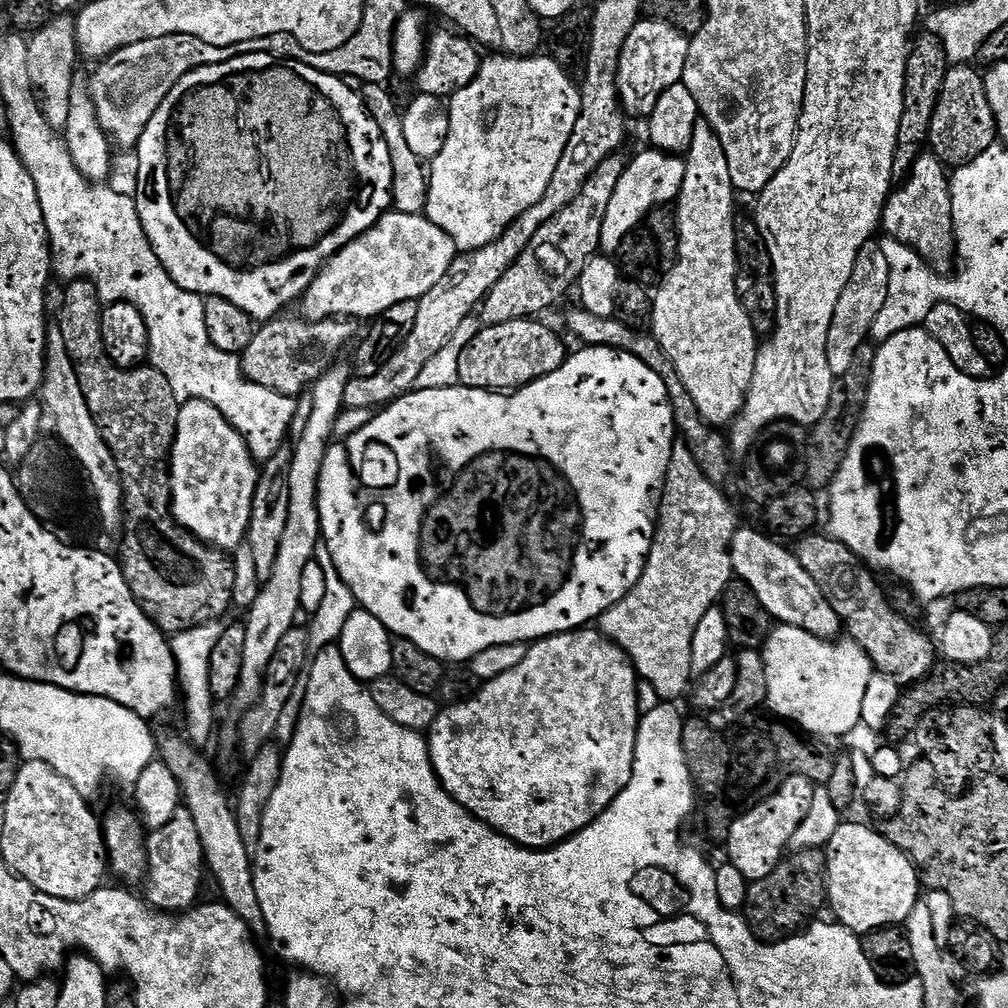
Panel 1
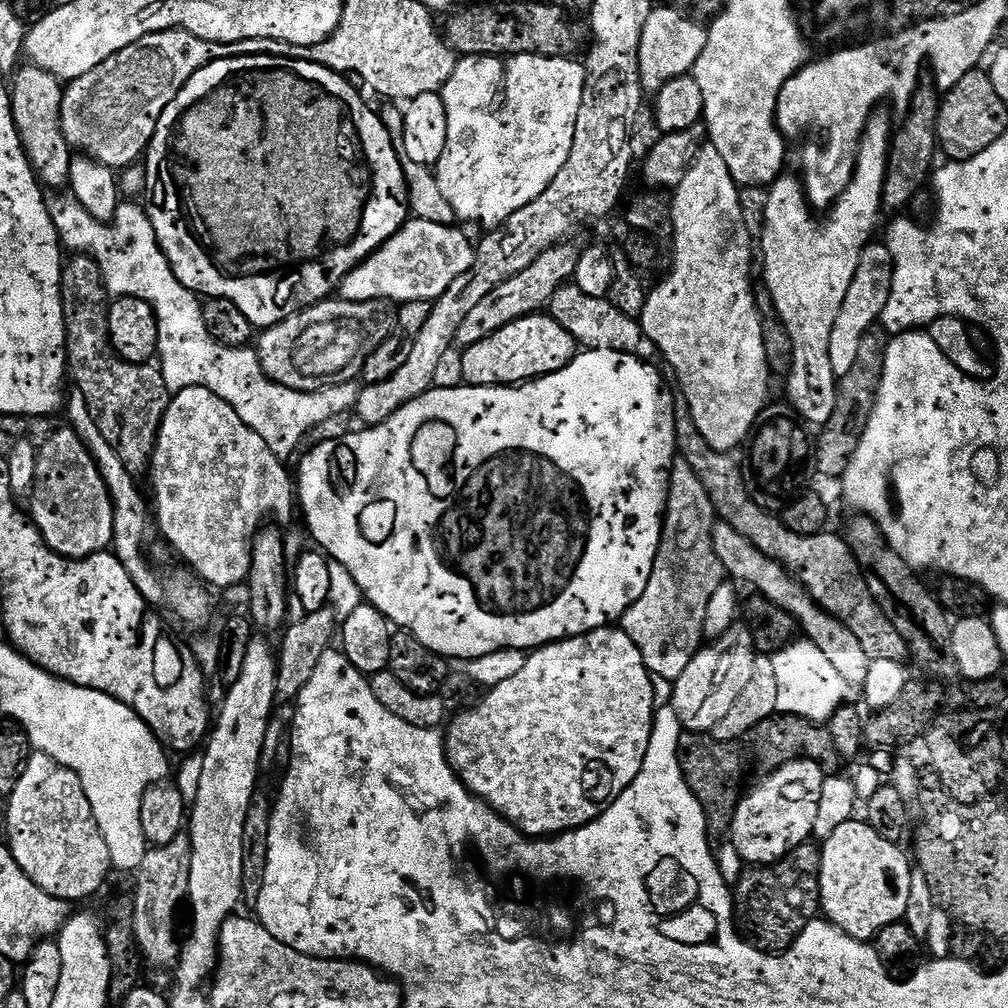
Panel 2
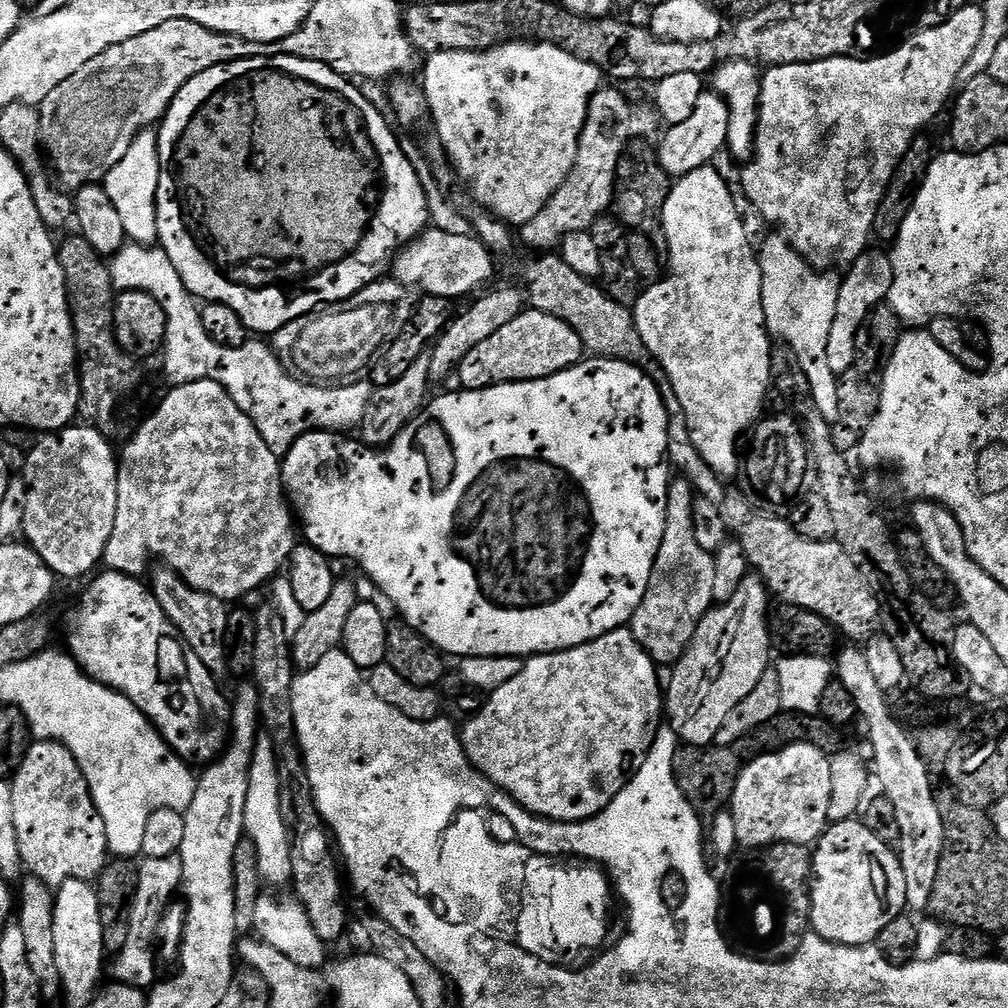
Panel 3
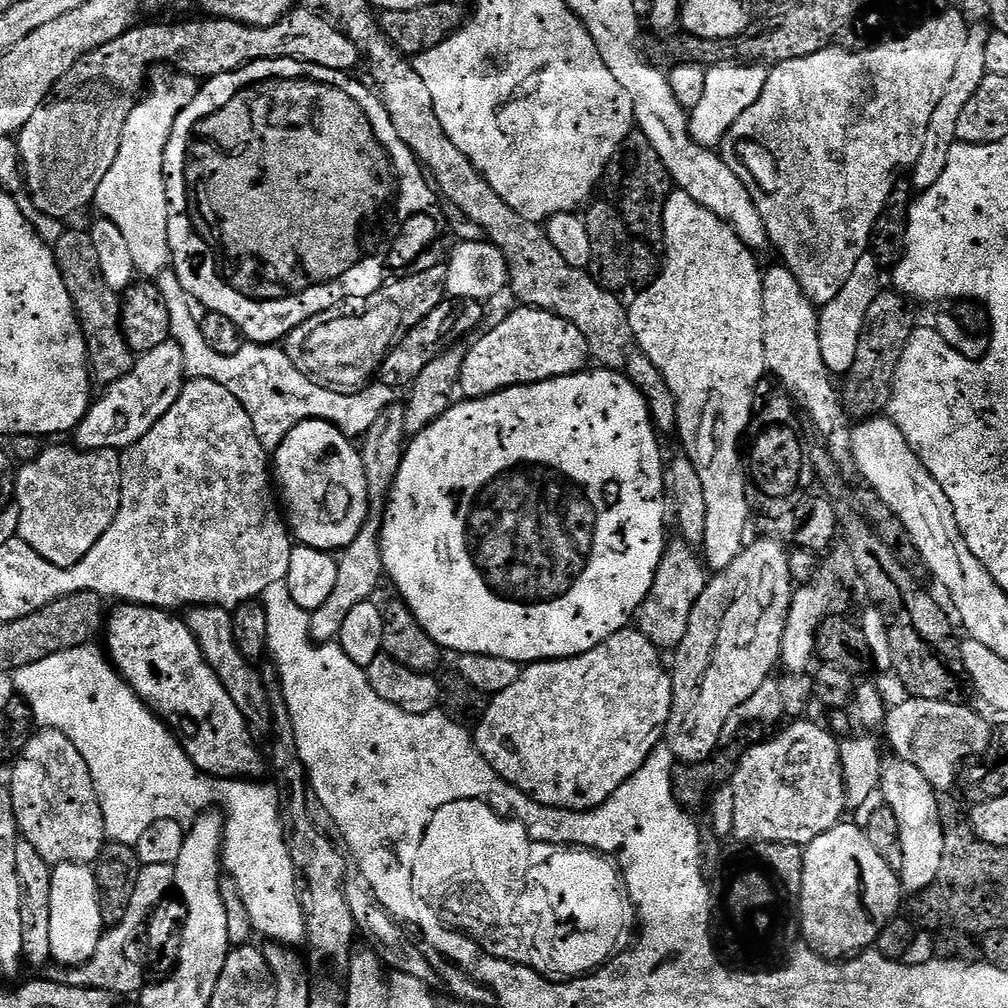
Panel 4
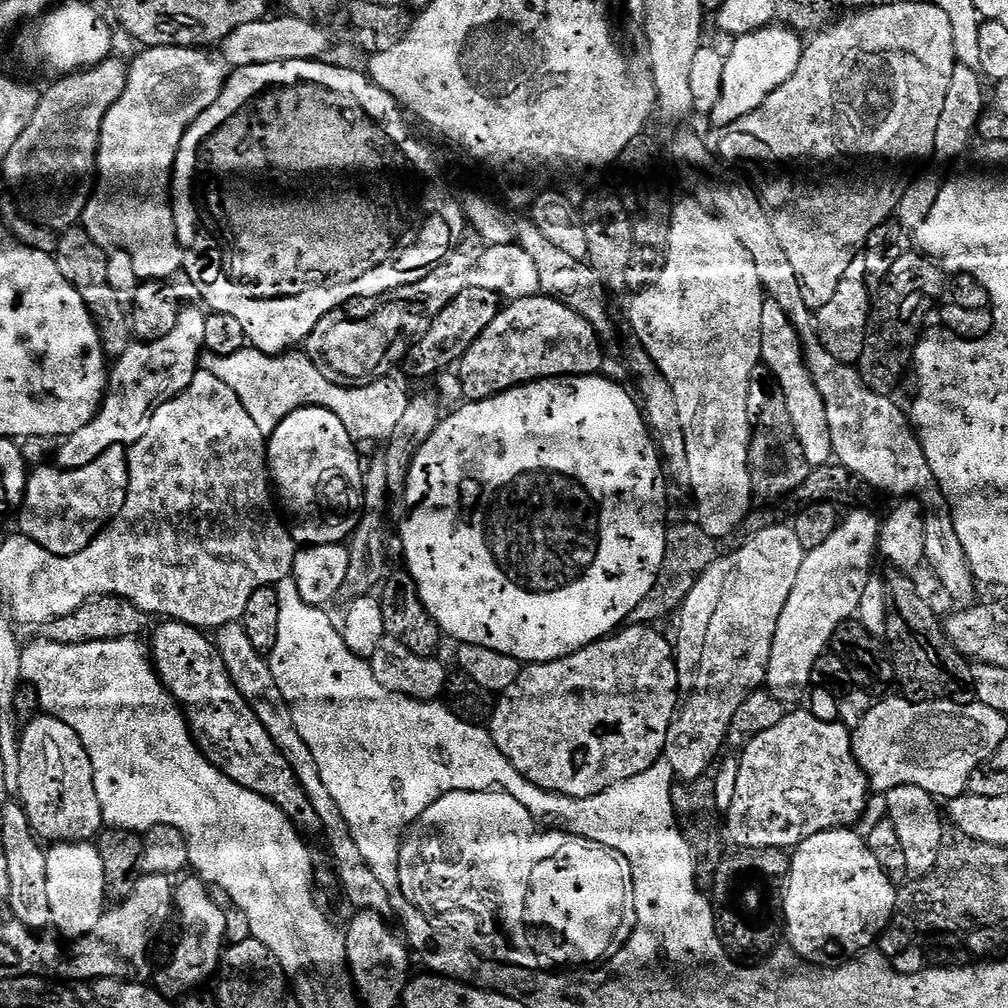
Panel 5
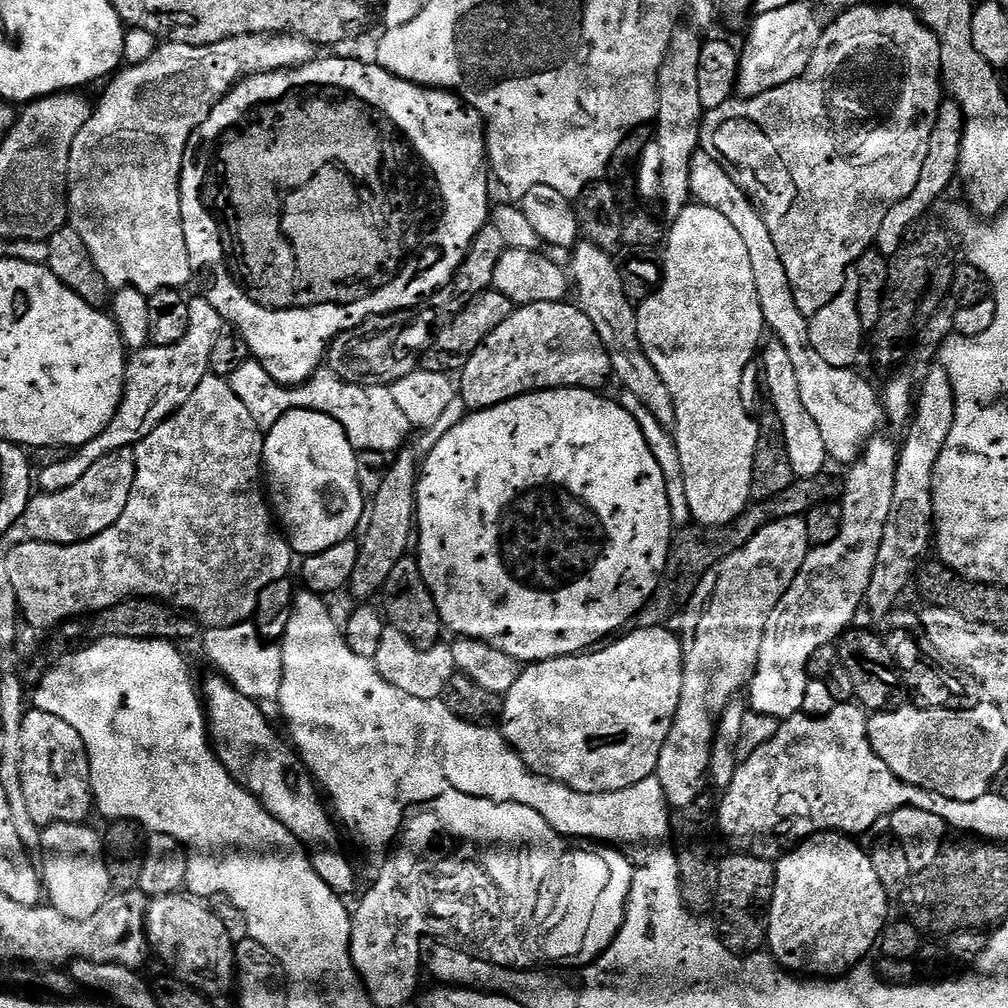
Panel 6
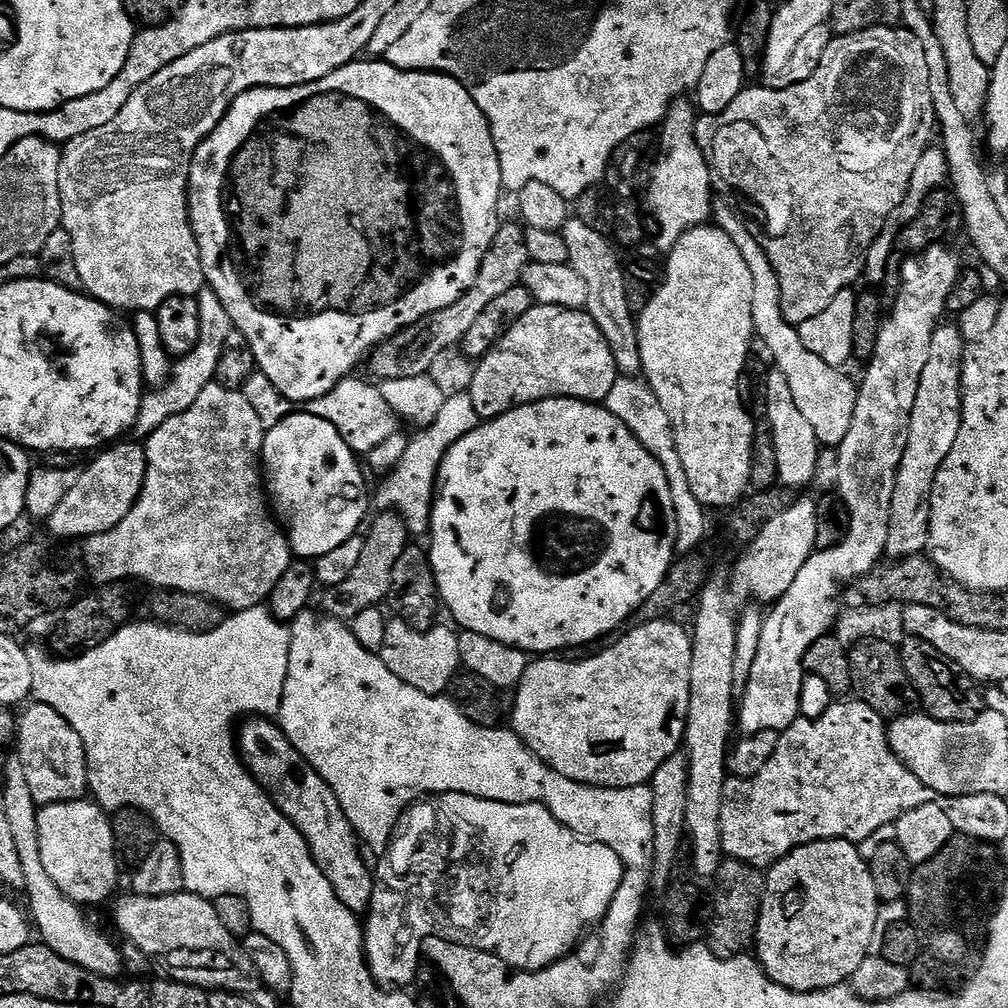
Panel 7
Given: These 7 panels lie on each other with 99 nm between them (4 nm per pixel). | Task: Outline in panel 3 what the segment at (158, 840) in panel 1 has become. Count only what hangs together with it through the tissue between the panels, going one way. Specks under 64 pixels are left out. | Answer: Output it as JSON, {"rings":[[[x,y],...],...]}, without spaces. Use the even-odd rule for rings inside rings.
{"rings":[[[177,854],[168,858],[144,858],[139,861],[138,890],[134,906],[130,910],[130,934],[121,952],[115,953],[110,964],[111,979],[118,984],[135,988],[151,989],[157,983],[156,976],[156,935],[160,932],[160,923],[164,920],[164,911],[175,892],[181,891],[184,875],[182,858]]]}

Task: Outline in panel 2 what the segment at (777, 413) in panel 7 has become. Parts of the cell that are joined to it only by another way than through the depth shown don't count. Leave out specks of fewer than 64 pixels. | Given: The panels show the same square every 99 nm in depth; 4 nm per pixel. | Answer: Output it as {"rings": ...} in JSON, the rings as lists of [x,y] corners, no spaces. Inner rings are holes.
{"rings":[[[881,114],[868,117],[868,125],[864,128],[864,137],[860,140],[860,153],[856,159],[856,173],[852,176],[850,186],[832,205],[824,224],[819,224],[812,215],[808,197],[804,195],[804,185],[789,174],[781,175],[775,184],[767,189],[768,201],[764,204],[764,233],[758,236],[758,252],[764,255],[764,280],[768,293],[776,307],[776,314],[786,326],[792,339],[792,366],[787,373],[787,403],[795,408],[805,421],[812,426],[823,426],[834,414],[834,398],[838,377],[828,365],[830,358],[830,330],[834,330],[834,322],[838,319],[838,310],[842,310],[842,302],[846,302],[846,290],[850,290],[850,282],[854,282],[854,270],[858,270],[858,258],[862,258],[862,250],[873,239],[876,223],[882,217],[882,186],[888,169],[888,149],[894,135],[894,124]]]}

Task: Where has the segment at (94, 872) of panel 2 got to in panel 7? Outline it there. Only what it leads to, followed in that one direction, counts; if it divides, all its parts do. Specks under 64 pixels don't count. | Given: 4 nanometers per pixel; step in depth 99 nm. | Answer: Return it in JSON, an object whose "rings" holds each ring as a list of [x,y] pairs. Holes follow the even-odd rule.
{"rings":[[[32,702],[24,710],[18,716],[15,747],[36,805],[85,799],[89,791],[88,759],[82,738],[72,729],[70,722],[50,706]]]}

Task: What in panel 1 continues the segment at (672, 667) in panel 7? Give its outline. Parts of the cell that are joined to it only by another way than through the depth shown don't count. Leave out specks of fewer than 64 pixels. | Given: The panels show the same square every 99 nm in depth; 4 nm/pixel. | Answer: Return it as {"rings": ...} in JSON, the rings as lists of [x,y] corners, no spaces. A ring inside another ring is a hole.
{"rings":[[[585,626],[575,632],[560,632],[556,636],[545,636],[543,640],[537,640],[529,647],[526,658],[522,658],[522,662],[518,662],[514,670],[506,670],[506,674],[487,681],[475,696],[462,701],[461,704],[449,704],[438,713],[432,727],[426,733],[428,753],[436,777],[440,779],[440,785],[471,816],[478,818],[495,832],[500,832],[507,840],[521,844],[523,848],[537,850],[562,844],[569,836],[574,836],[588,824],[593,824],[630,782],[636,761],[636,731],[642,715],[636,684],[638,685],[638,677],[628,655],[595,627]]]}

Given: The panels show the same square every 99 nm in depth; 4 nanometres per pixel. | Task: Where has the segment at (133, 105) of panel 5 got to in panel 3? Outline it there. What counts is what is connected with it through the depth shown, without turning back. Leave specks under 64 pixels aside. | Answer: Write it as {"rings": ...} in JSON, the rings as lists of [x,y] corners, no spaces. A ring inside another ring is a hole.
{"rings":[[[152,130],[140,132],[126,150],[126,158],[108,172],[102,182],[106,194],[110,194],[110,202],[114,202],[114,210],[122,218],[125,237],[131,243],[145,246],[155,245],[158,241],[158,210],[156,195],[160,181],[160,155],[158,154],[157,133]]]}

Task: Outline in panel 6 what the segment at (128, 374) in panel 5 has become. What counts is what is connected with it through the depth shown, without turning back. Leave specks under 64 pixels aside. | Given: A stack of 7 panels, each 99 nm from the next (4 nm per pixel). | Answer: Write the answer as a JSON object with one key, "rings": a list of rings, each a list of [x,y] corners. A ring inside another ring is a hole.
{"rings":[[[203,298],[189,299],[188,309],[190,326],[182,342],[161,348],[149,346],[141,352],[131,353],[124,379],[124,397],[118,406],[116,417],[110,426],[106,426],[106,430],[102,430],[102,434],[98,434],[98,438],[65,455],[58,466],[39,469],[40,492],[66,490],[74,486],[74,482],[78,482],[78,478],[82,478],[82,474],[94,466],[94,462],[106,458],[106,454],[141,444],[161,422],[173,416],[189,400],[194,390],[198,390],[202,378],[209,375],[210,354],[214,354],[214,342],[218,342],[220,337],[222,321],[218,310],[214,310],[214,306],[210,306],[210,302]]]}

